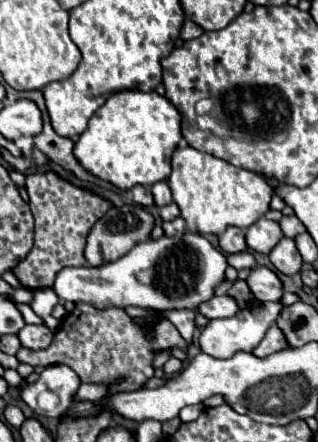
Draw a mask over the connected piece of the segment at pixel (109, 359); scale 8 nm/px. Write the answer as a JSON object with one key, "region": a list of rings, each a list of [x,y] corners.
{"region":[[[86,304],[86,326],[84,318],[76,318],[80,326],[60,326],[54,334],[54,342],[46,350],[28,350],[20,348],[16,358],[20,364],[30,366],[52,366],[52,364],[66,364],[70,366],[82,382],[106,382],[110,384],[118,376],[124,376],[126,380],[122,384],[114,384],[110,392],[122,392],[122,390],[138,390],[142,384],[154,376],[152,368],[152,350],[164,350],[164,348],[180,348],[186,352],[188,342],[180,336],[176,326],[170,320],[162,320],[156,326],[156,334],[152,340],[144,338],[140,328],[134,324],[134,320],[122,310],[122,308],[96,308]]]}

